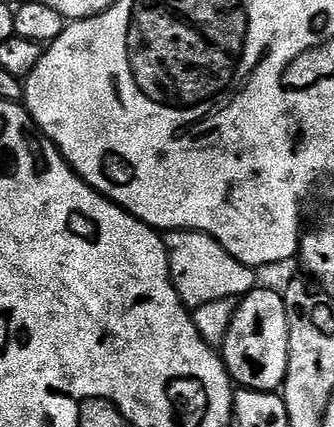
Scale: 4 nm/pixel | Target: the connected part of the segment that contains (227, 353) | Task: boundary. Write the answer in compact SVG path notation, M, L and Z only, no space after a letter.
M256 287L236 304L221 356L228 373L244 389L270 393L282 386L289 363L289 319L278 288Z

